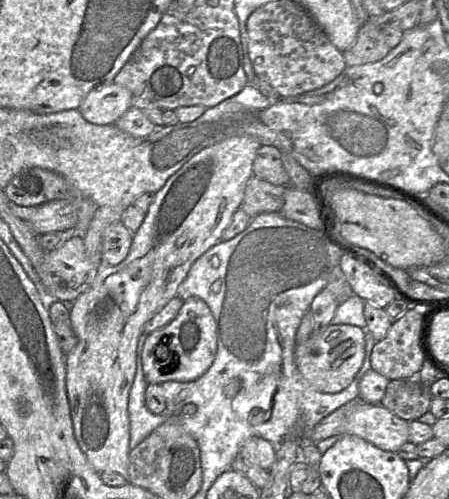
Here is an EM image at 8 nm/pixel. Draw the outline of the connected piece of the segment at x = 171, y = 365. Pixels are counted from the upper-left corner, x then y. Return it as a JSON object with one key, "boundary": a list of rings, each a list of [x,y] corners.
{"boundary":[[[180,294],[184,296],[184,302],[182,307],[180,308],[177,316],[166,326],[156,329],[150,332],[145,339],[143,349],[142,349],[142,365],[143,365],[143,374],[145,379],[147,380],[148,384],[161,384],[167,381],[181,381],[181,382],[188,382],[193,381],[200,376],[202,376],[211,366],[213,363],[216,353],[217,353],[217,326],[215,322],[215,318],[205,301],[202,299],[195,297],[195,296],[185,296],[185,294]]]}

